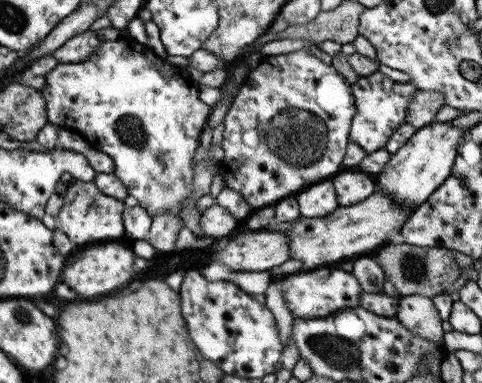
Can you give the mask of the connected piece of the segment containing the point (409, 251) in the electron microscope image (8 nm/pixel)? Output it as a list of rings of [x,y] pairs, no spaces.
[[[386,244],[373,257],[383,268],[385,276],[396,287],[400,296],[419,294],[432,298],[446,293],[461,276],[461,270],[453,252],[441,247],[420,247],[410,244]]]

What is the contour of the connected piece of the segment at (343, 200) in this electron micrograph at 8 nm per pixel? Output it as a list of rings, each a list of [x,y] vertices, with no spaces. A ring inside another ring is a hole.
[[[343,169],[330,181],[334,184],[339,206],[362,202],[376,190],[375,177],[357,169]]]

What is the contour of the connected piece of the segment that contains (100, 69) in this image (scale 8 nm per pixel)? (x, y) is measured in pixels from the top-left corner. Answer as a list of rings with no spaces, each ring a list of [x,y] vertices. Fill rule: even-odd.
[[[131,37],[102,41],[88,60],[78,64],[58,63],[44,77],[47,83],[40,91],[46,101],[48,124],[77,131],[92,148],[108,154],[114,161],[114,174],[149,218],[163,212],[180,215],[185,200],[191,198],[194,154],[212,110],[200,100],[201,82],[192,79],[185,68],[170,65]]]

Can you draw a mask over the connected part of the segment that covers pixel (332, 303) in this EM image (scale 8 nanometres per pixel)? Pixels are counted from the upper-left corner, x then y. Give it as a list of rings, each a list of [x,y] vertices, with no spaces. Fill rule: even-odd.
[[[322,266],[311,271],[301,270],[290,273],[282,278],[280,288],[282,288],[287,307],[292,311],[293,317],[327,317],[334,312],[359,306],[363,293],[356,277],[338,266],[334,268]]]

